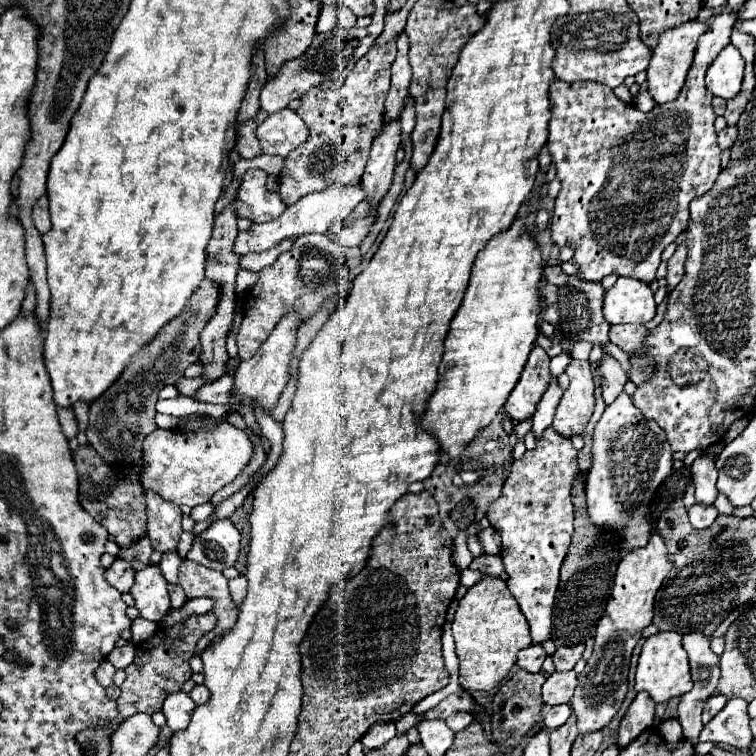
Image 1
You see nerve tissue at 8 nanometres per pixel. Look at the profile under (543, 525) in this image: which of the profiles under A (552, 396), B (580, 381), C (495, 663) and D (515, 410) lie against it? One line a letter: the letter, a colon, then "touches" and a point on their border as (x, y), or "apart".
A: touches (544, 432)
B: touches (559, 434)
C: touches (520, 610)
D: apart

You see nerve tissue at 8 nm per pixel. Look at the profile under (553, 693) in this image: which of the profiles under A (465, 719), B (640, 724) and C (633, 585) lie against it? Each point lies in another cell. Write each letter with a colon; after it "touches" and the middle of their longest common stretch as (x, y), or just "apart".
A: apart
B: apart
C: touches (574, 688)

